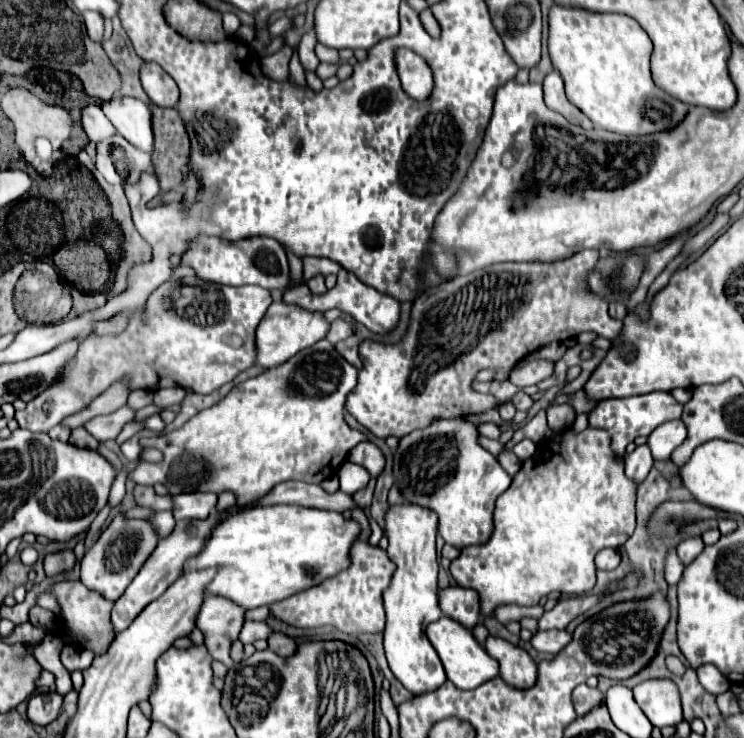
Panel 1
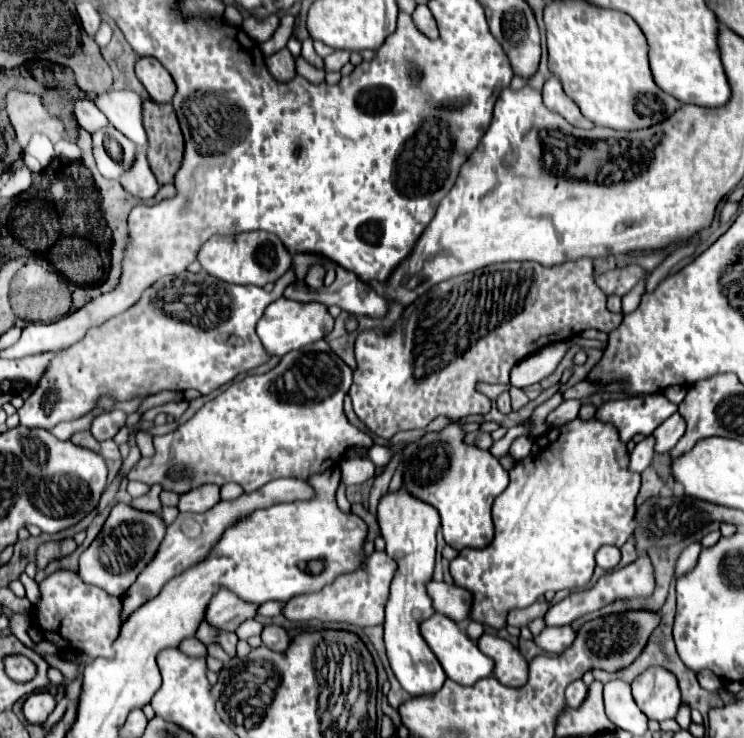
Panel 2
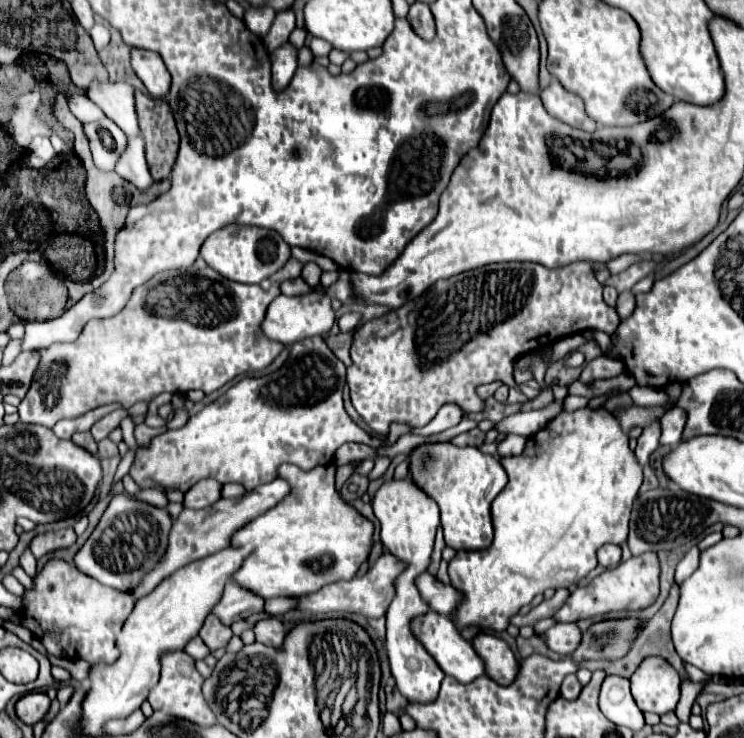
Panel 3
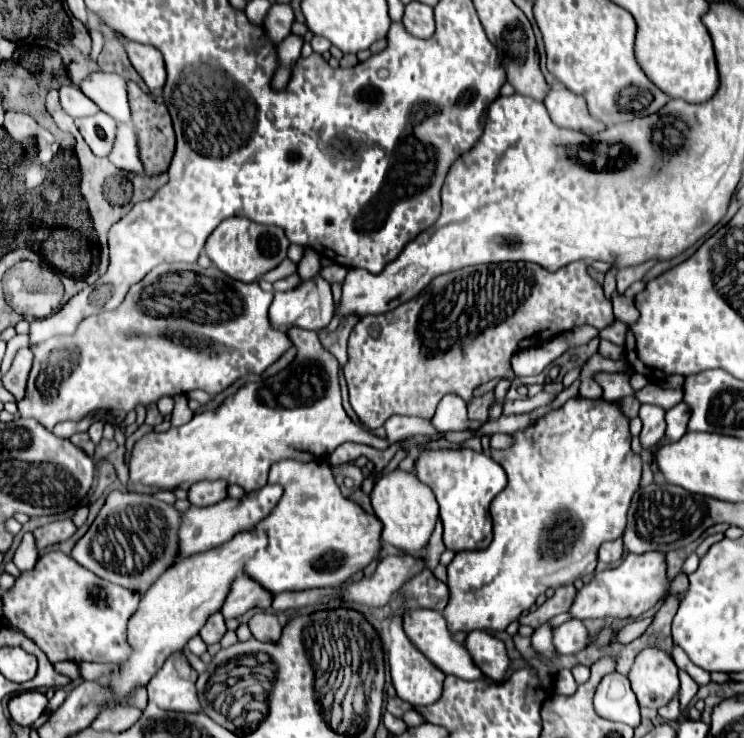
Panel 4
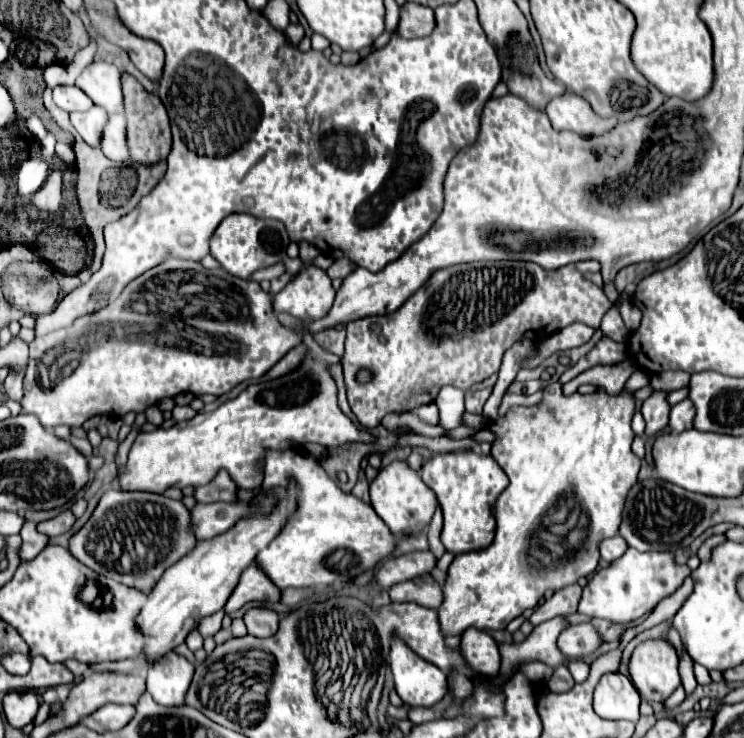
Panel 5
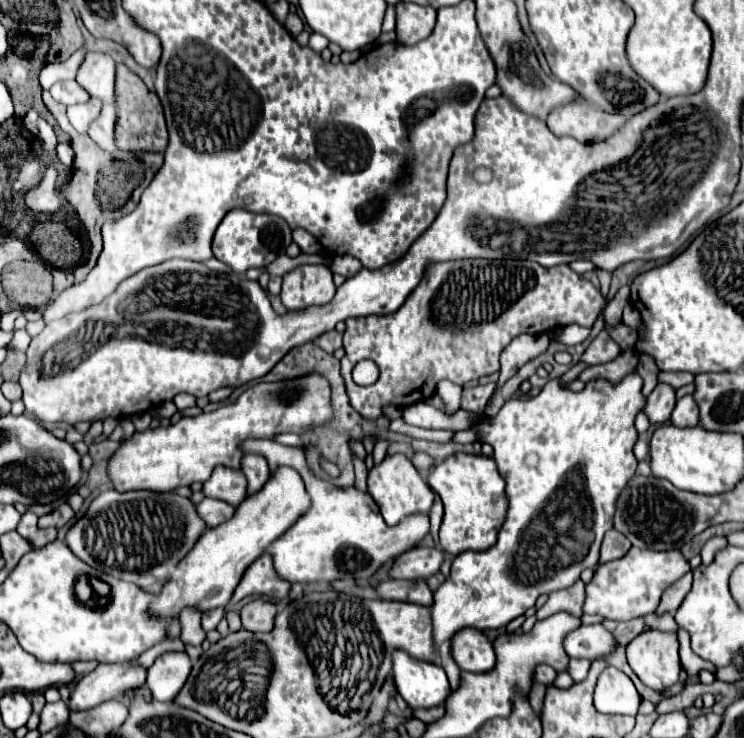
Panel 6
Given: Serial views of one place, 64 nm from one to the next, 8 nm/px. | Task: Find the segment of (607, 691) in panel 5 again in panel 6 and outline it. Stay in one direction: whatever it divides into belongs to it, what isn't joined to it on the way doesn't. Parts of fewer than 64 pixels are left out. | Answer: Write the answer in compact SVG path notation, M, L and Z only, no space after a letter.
M614 666L604 668L594 692L596 710L604 714L636 716L638 704L640 704L640 694L634 688L632 680Z

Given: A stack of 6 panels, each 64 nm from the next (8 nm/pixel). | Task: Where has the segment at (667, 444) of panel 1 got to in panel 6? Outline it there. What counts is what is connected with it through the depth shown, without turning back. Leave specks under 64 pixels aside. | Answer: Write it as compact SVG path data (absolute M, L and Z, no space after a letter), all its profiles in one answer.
M692 394L682 396L682 398L678 400L674 412L672 412L670 422L672 422L674 426L684 428L684 426L696 426L698 420L700 420L700 416L698 416L698 404L696 404L696 400L692 400Z

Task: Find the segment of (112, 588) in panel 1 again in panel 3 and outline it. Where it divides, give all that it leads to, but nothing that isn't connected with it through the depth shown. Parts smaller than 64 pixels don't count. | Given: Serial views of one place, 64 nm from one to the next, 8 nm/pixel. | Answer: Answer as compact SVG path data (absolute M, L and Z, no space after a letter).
M114 494L98 526L84 542L84 546L76 552L74 564L84 574L96 578L106 586L118 590L132 590L136 588L136 584L140 584L144 574L156 568L160 556L164 556L170 528L172 528L172 518L166 508L156 508L152 504L136 500L134 496Z

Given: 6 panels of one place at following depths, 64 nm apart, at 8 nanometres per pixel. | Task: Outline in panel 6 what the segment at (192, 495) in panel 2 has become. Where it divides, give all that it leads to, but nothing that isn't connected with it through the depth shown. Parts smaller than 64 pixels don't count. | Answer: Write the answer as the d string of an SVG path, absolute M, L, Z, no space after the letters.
M216 466L210 480L204 484L204 494L208 498L218 498L232 506L238 506L246 498L246 486L248 482L242 470Z

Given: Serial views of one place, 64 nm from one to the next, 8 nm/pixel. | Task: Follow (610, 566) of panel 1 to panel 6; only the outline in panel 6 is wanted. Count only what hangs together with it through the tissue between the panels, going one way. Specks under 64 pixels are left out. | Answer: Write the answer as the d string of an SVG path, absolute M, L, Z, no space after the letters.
M612 530L612 532L608 532L608 536L604 536L604 540L602 540L600 562L608 562L608 560L622 558L628 550L630 550L630 540L628 540L624 534Z

